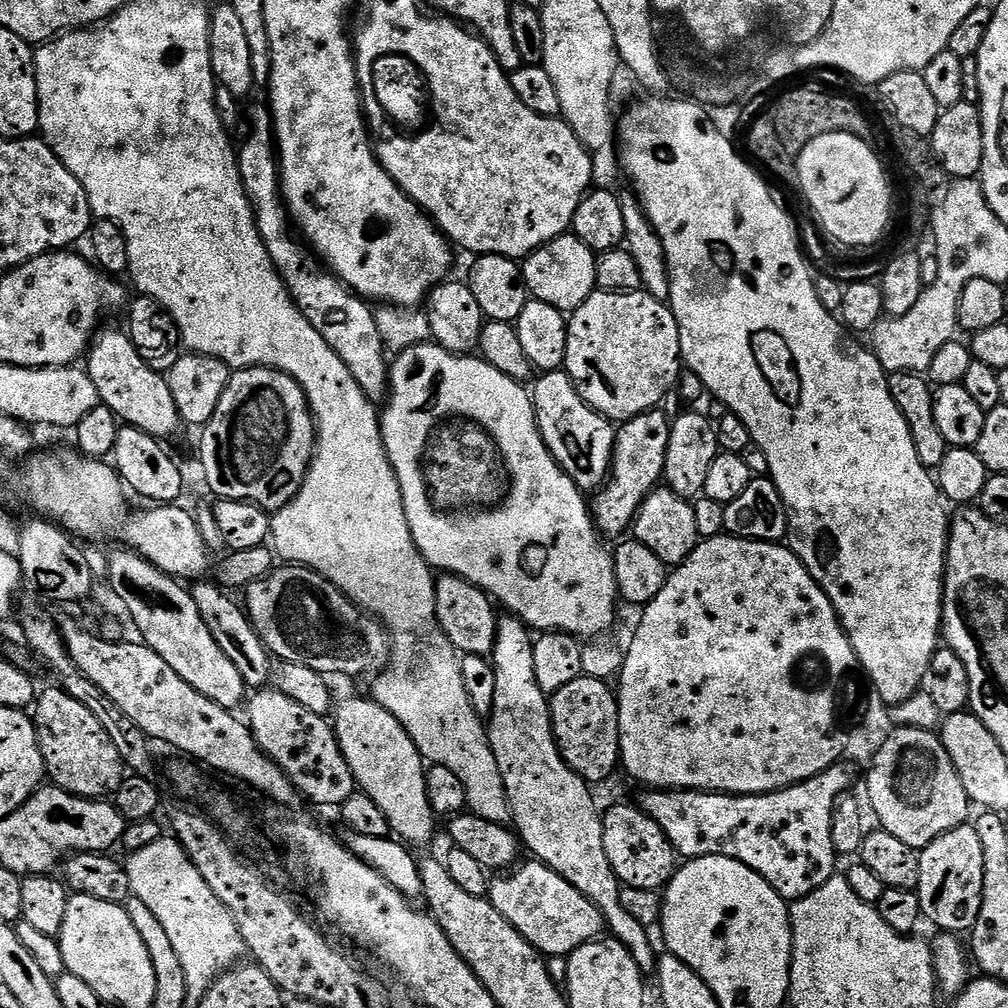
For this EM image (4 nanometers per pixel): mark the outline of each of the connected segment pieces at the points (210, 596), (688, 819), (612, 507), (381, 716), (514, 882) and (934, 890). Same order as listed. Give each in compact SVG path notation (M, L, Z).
M193 583L190 588L194 602L198 606L198 614L202 614L202 622L206 622L210 634L214 634L214 642L222 646L222 654L226 654L226 658L230 658L230 662L238 666L238 674L242 674L245 685L252 690L263 689L272 678L273 657L260 641L260 635L253 628L245 609L239 603L236 605L219 583L216 583L217 585L204 583Z
M841 766L827 768L814 778L760 796L691 790L645 791L642 807L670 838L684 858L725 856L754 870L789 902L806 898L837 875L838 857L832 837L832 811L849 791L852 776Z
M661 410L643 412L633 420L625 420L616 428L616 441L612 451L612 471L603 488L595 493L590 511L597 528L605 537L620 538L633 527L636 514L644 500L661 483L666 462L666 446L670 442L672 420Z
M371 698L344 700L334 708L334 731L342 754L356 779L356 787L365 792L386 814L392 836L409 845L428 844L436 832L438 817L426 794L426 761L414 746L410 734L386 709Z
M535 858L529 861L529 864L521 863L513 867L507 874L497 875L500 877L491 881L487 899L491 900L494 910L498 910L498 914L502 914L502 918L506 918L506 922L510 922L510 926L514 926L514 930L518 930L518 934L522 934L522 938L526 938L526 942L533 944L545 957L567 958L574 950L597 939L605 931L604 915L600 913L598 906L594 906L594 902L590 902L590 898L586 898L586 894L570 886L566 878L562 878Z
M971 823L942 834L934 842L930 842L920 852L920 881L915 893L920 898L920 910L925 921L940 927L944 934L971 933L978 922L982 910L982 841L978 839L975 827Z

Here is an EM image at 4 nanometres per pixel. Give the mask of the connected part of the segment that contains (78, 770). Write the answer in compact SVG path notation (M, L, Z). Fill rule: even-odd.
M53 686L39 693L35 701L34 723L36 733L40 739L40 749L44 755L44 767L46 776L55 787L66 790L75 796L85 796L87 800L99 800L111 797L117 790L126 775L126 765L123 758L118 754L118 749L114 747L114 742L110 742L110 734L102 730L102 722L82 706L70 694L66 694L64 689Z

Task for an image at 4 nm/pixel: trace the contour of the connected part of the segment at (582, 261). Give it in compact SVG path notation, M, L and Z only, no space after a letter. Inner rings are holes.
M574 234L554 238L549 244L531 252L523 261L524 284L535 299L554 306L565 314L576 311L586 298L597 291L595 268L597 253L591 252Z

